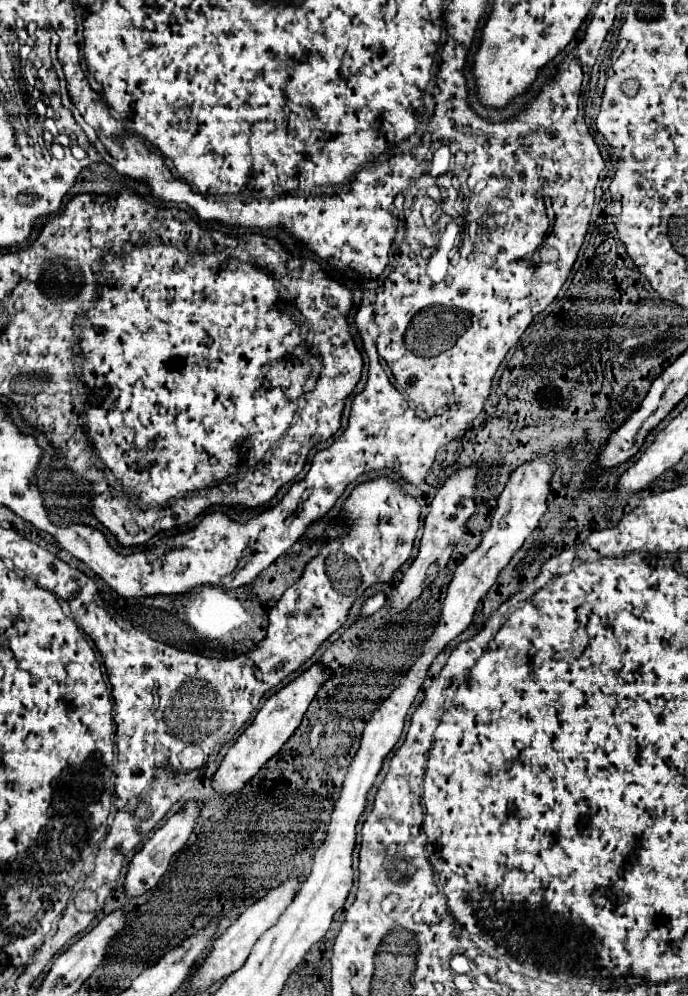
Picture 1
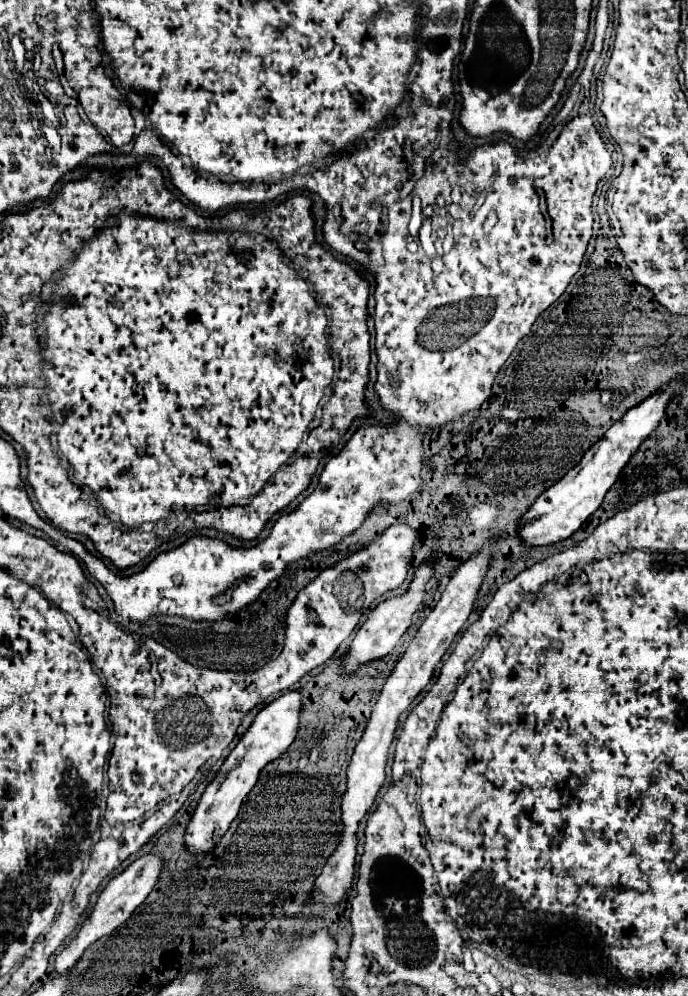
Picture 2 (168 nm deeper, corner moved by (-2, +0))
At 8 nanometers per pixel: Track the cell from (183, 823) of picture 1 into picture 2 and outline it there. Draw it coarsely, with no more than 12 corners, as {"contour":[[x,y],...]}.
{"contour":[[163,857],[133,861],[99,893],[77,937],[55,957],[71,971],[87,947],[147,899]]}

